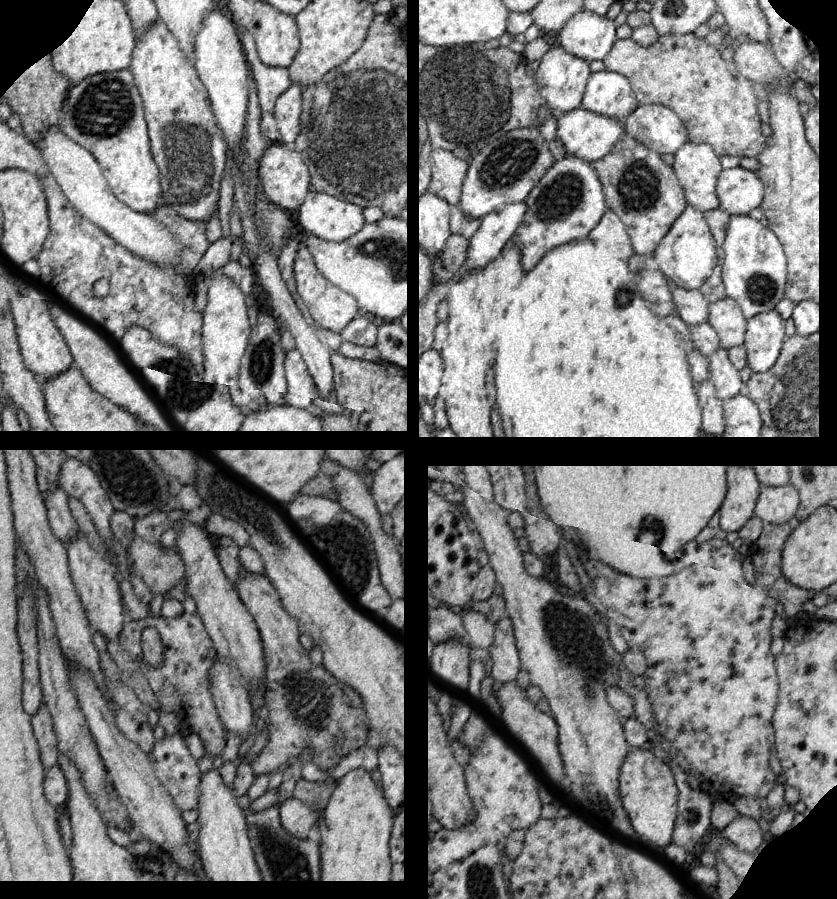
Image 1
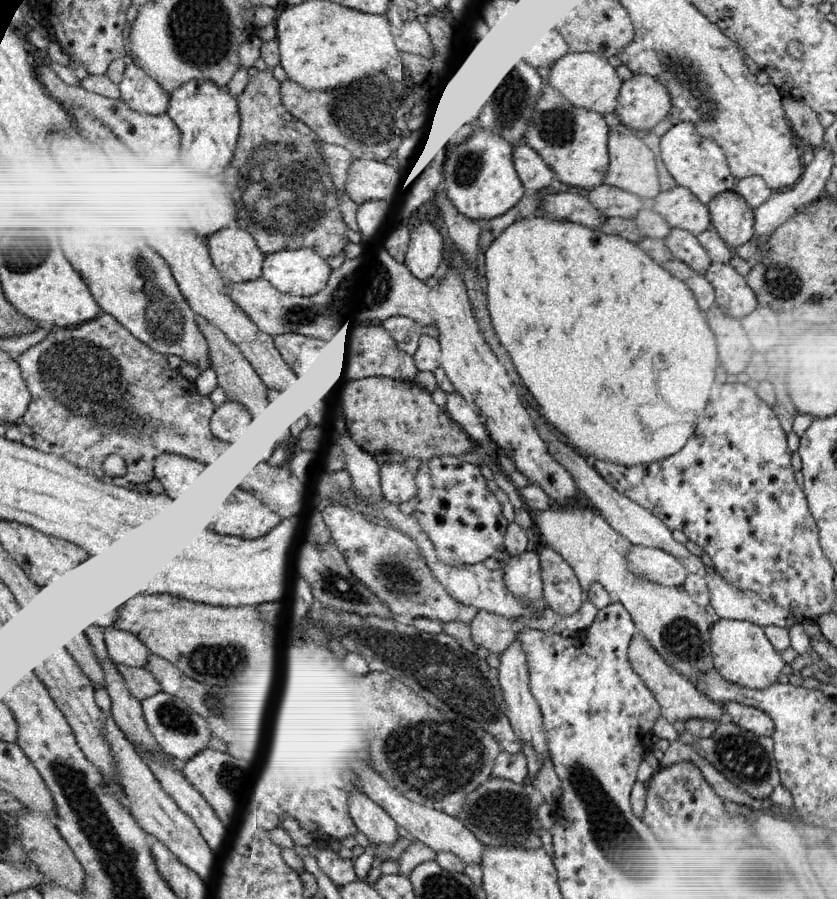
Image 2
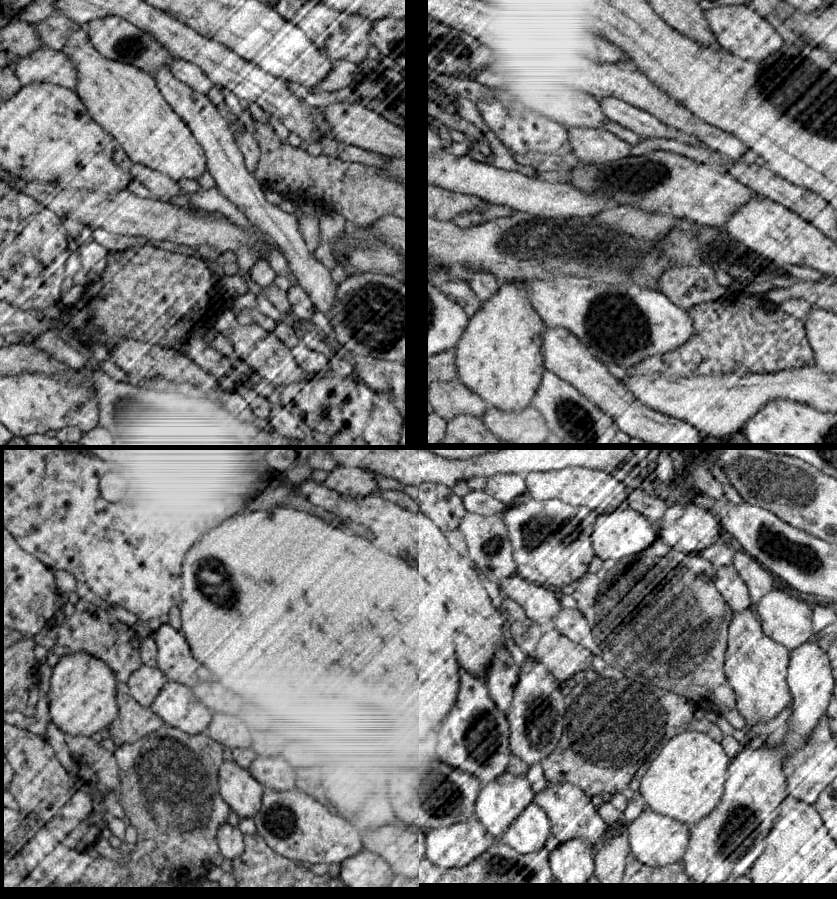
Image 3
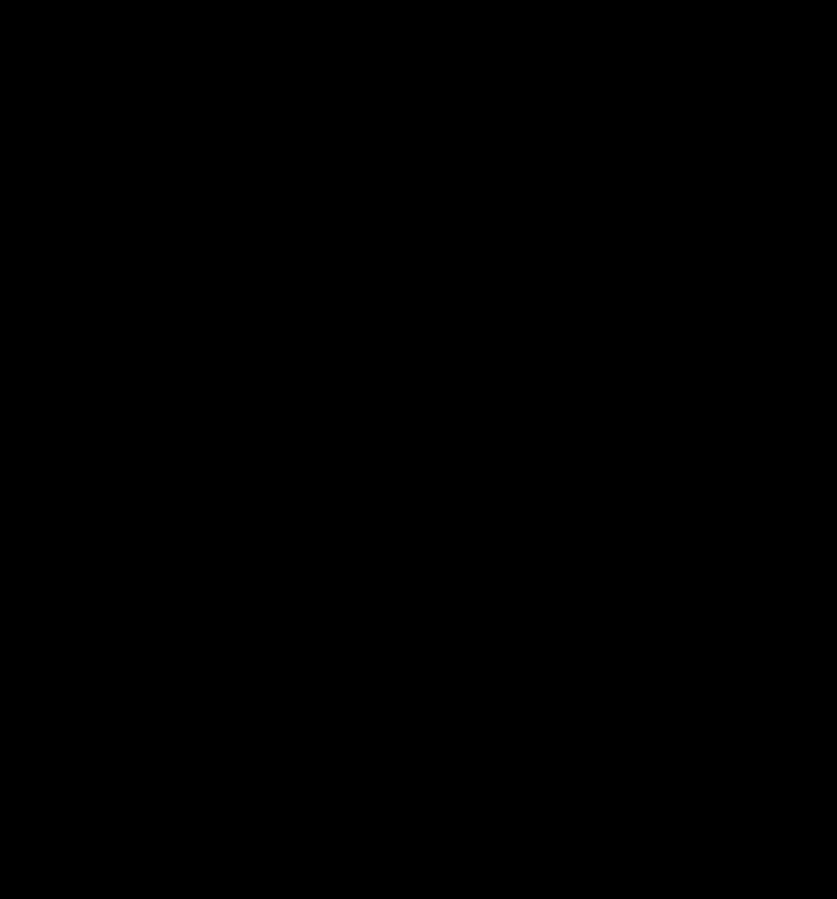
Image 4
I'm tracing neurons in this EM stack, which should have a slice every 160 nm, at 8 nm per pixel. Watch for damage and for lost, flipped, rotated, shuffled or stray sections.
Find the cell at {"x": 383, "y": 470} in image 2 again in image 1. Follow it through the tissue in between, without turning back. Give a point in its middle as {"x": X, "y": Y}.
{"x": 392, "y": 479}

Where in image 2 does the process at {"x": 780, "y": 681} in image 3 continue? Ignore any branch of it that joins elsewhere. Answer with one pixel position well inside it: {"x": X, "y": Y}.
{"x": 208, "y": 120}

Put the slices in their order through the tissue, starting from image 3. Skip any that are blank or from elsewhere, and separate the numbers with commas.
3, 1, 2

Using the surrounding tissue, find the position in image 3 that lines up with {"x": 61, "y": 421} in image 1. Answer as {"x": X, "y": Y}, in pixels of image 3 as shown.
{"x": 675, "y": 169}

